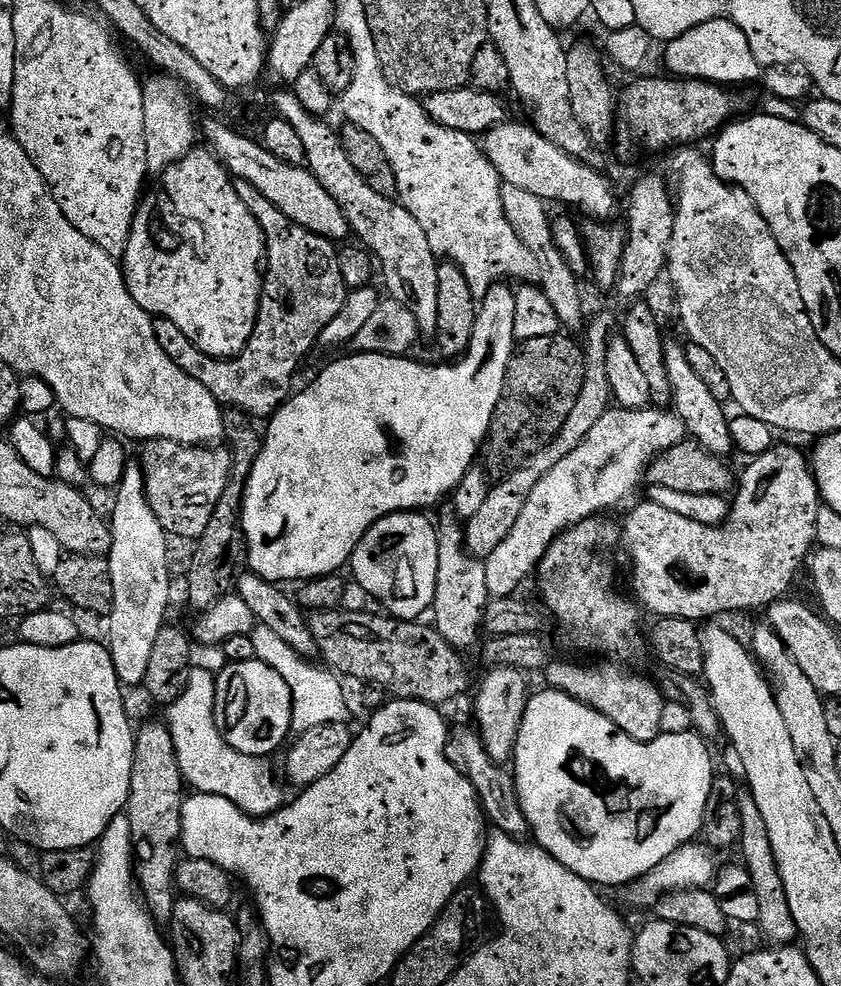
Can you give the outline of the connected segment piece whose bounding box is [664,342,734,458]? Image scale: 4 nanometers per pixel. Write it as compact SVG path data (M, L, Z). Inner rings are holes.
M668 342L664 346L666 378L670 378L670 390L672 391L671 407L676 415L682 418L691 439L701 444L710 454L721 458L731 457L734 449L730 438L730 426L728 425L729 413L724 413L725 405L718 398L714 398L714 394L710 394L710 390L702 382L702 378L698 378L698 374L694 374L690 362L686 362L684 350L685 345L683 343L672 344L672 342Z

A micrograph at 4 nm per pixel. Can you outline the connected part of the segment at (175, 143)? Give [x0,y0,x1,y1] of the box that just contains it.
[143,74,198,174]

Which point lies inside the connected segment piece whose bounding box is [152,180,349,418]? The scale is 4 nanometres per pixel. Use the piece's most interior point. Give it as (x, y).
(302, 288)

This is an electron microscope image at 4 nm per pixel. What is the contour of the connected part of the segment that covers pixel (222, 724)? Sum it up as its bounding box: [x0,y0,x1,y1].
[214,659,292,758]

